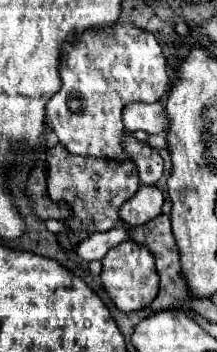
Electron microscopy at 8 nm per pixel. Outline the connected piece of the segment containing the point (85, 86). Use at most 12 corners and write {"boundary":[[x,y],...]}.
{"boundary":[[132,22],[64,42],[46,104],[60,144],[128,158],[122,108],[170,88]]}

